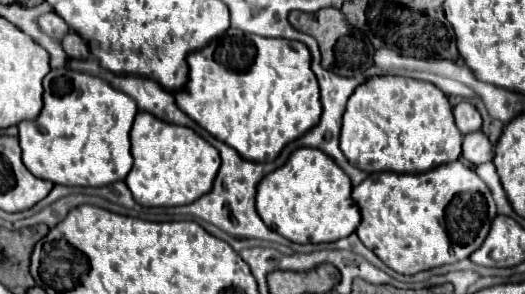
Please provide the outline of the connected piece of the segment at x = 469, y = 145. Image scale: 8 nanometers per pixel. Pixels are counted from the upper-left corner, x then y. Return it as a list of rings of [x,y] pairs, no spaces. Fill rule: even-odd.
[[[482,130],[466,134],[462,142],[462,156],[472,164],[490,162],[494,158],[494,150],[488,136]]]

